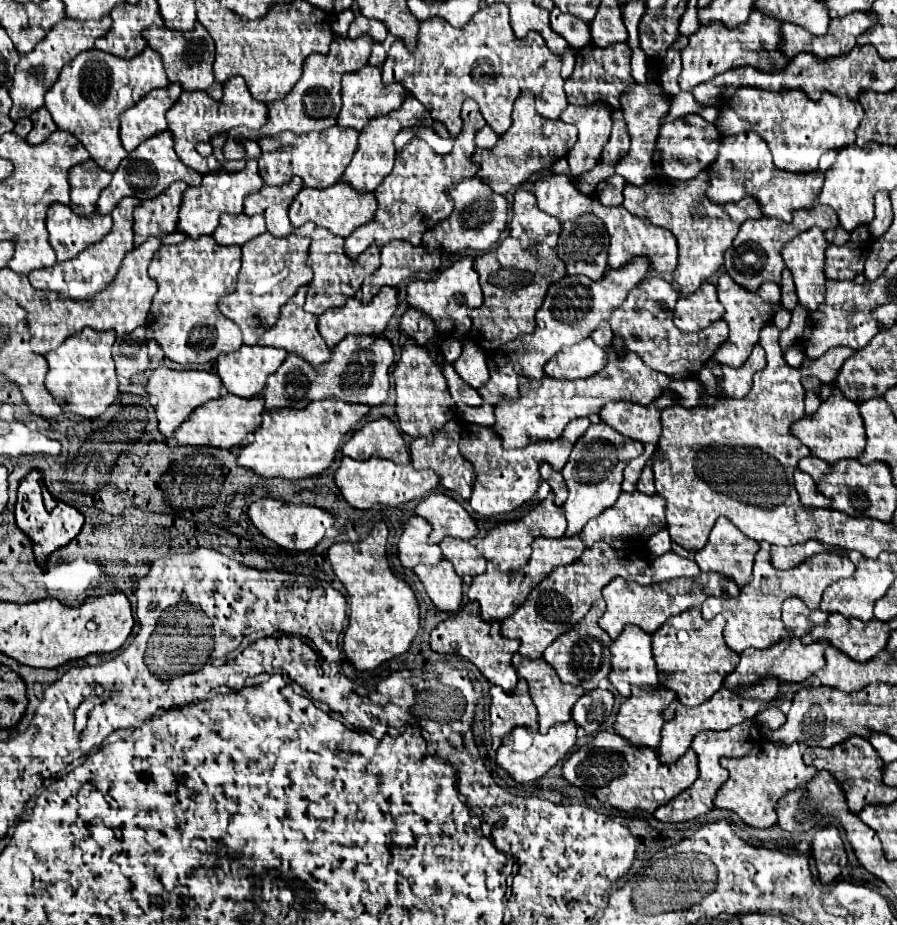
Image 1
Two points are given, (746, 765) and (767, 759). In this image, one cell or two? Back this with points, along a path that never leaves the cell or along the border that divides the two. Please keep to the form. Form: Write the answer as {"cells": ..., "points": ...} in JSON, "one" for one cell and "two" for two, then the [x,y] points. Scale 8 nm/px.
{"cells":"one","points":[[756,765]]}

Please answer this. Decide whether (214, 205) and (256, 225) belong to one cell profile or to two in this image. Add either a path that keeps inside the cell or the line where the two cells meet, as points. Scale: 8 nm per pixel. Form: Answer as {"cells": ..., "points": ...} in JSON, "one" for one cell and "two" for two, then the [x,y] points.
{"cells":"two","points":[[212,235],[215,231],[215,228],[218,226],[218,223],[220,222],[220,217],[223,214],[227,213],[232,215],[239,215],[243,213]]}

